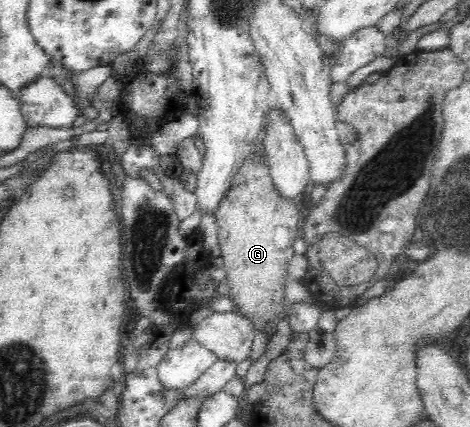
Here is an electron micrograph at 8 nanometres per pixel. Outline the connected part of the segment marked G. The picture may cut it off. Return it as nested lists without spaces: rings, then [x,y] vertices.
[[[258,151],[245,157],[233,174],[232,185],[215,209],[216,228],[218,228],[221,257],[226,272],[226,285],[230,288],[229,298],[234,302],[238,313],[250,318],[256,331],[265,326],[270,318],[275,318],[280,306],[284,305],[288,261],[295,254],[292,244],[297,238],[297,228],[301,224],[300,200],[286,198],[274,186],[267,161]]]

